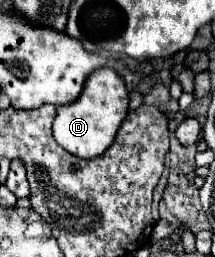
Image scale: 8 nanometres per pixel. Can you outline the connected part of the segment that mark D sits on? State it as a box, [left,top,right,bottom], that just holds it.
[53,67,129,159]

